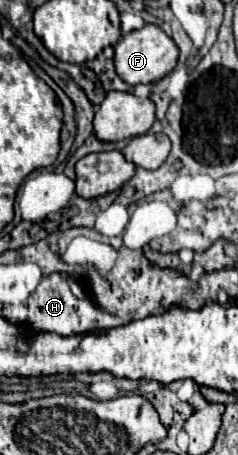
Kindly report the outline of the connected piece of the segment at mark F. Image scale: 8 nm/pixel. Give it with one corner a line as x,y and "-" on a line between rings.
144,25
142,29
130,31
130,33
122,35
114,47
116,73
128,85
154,83
154,81
166,77
176,67
176,59
178,59
176,43
158,25

